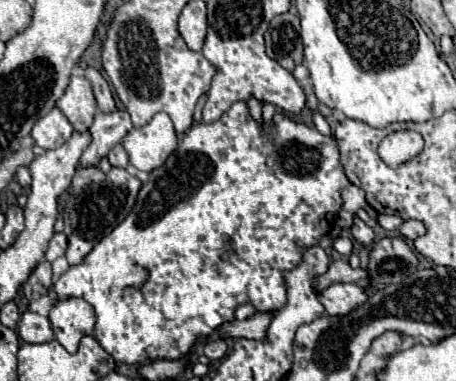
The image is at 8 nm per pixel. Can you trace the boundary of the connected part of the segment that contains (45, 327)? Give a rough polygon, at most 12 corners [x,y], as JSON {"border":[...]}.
{"border":[[26,310],[18,334],[28,344],[54,340],[50,320]]}

